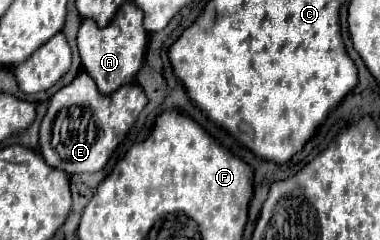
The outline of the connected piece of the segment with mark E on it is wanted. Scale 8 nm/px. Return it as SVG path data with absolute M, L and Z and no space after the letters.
M81 71L69 85L61 87L51 97L39 131L39 145L45 161L67 175L95 173L103 169L145 105L145 91L137 83L123 85L113 95L103 95L97 91L95 81Z

